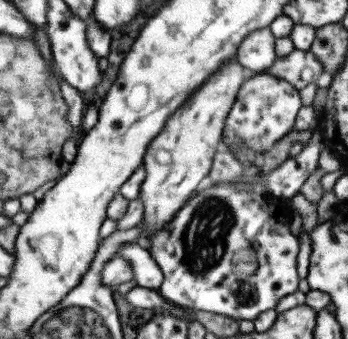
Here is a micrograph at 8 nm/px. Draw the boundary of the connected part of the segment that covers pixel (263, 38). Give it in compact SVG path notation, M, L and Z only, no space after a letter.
M270 27L249 34L240 45L237 57L249 72L265 72L277 61L277 38Z

